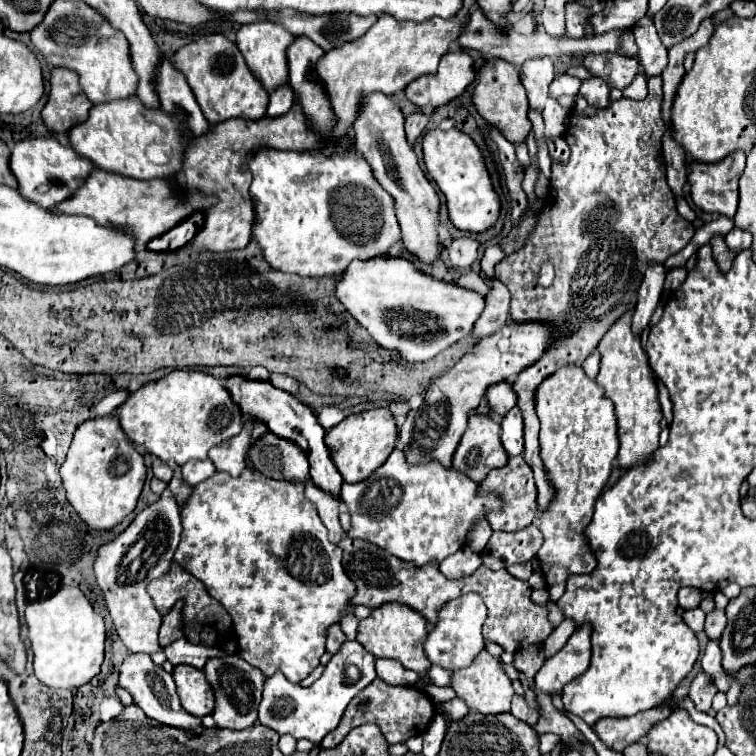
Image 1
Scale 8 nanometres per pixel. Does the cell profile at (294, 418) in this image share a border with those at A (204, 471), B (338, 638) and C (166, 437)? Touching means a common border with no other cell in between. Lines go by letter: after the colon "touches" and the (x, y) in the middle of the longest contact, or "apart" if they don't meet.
A: apart
B: apart
C: touches (234, 402)

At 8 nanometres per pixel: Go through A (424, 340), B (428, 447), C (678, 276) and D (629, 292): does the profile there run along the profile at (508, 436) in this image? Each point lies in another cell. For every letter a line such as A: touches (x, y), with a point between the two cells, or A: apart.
A: apart
B: apart
C: apart
D: touches (522, 428)

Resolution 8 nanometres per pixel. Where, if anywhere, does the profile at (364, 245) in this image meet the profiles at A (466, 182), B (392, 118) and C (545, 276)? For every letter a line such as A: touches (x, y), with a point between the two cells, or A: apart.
A: apart
B: touches (384, 189)
C: apart

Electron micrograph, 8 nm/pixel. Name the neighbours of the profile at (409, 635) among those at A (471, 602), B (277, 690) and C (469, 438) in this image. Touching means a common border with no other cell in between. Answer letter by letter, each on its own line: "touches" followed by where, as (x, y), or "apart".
A: touches (423, 647)
B: touches (366, 648)
C: apart

